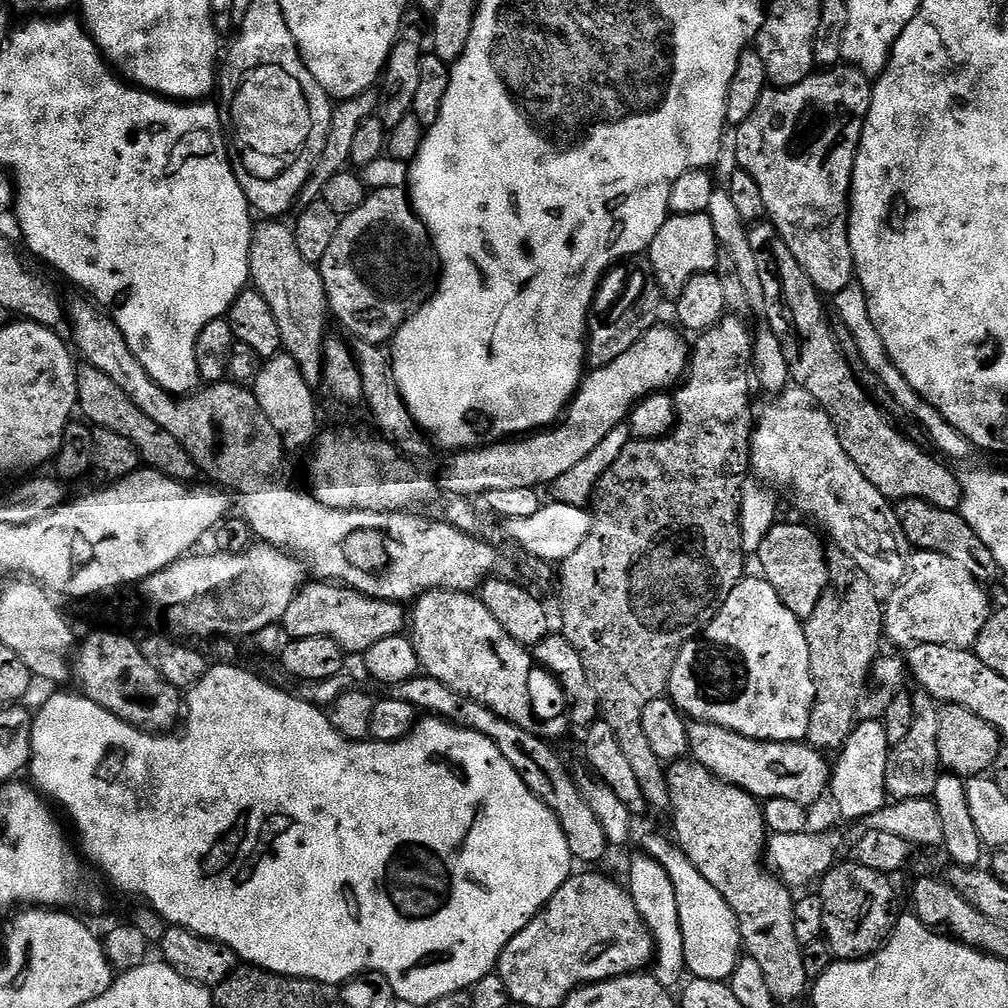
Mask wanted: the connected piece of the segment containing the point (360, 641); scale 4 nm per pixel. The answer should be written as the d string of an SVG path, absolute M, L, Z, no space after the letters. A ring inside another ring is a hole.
M308 582L297 592L294 600L290 602L290 606L286 606L282 629L284 628L285 637L294 640L325 636L334 642L338 642L338 646L343 648L345 653L357 652L357 654L363 654L370 650L370 646L374 646L374 642L382 642L382 638L399 636L405 631L406 612L405 609L403 612L400 608L403 607L399 603L361 596L359 592L354 592L351 588L337 586L332 582Z

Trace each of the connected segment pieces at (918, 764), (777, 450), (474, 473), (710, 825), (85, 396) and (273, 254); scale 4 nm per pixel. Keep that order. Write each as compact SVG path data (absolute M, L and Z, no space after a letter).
M923 690L917 693L912 696L916 717L911 723L910 732L906 734L906 738L902 738L902 742L891 745L887 760L885 788L887 795L893 801L922 800L931 797L942 775L938 758L938 730L936 729L938 702Z
M789 386L775 397L773 404L757 411L754 416L754 427L751 435L750 468L756 472L757 481L765 485L781 484L784 488L792 488L796 495L796 504L808 516L813 516L828 531L828 536L837 544L839 551L848 556L866 574L872 583L877 596L884 598L900 583L900 579L908 573L910 545L902 530L896 509L877 488L854 466L854 462L842 450L842 442L838 442L838 434L822 406L805 388Z
M657 326L638 338L626 354L618 354L610 366L593 368L581 379L571 404L562 419L551 430L541 430L523 438L509 438L498 444L460 450L444 468L448 483L448 496L452 498L477 498L490 492L543 489L556 483L566 470L574 470L610 430L621 427L628 413L641 400L661 390L672 390L685 378L689 367L690 344L683 340L675 327Z
M672 762L666 768L670 786L670 817L676 827L675 843L694 862L698 874L726 898L730 910L738 918L738 930L743 951L763 970L770 994L781 1005L792 1004L809 995L810 976L804 965L805 949L794 934L794 896L787 884L766 867L766 845L770 833L764 826L764 810L761 801L748 792L735 788L710 774L701 764L695 762Z
M81 365L76 373L76 385L79 394L77 405L79 411L83 412L83 419L93 427L110 430L114 434L121 434L135 446L140 454L140 459L151 471L161 472L172 480L181 482L195 481L198 476L196 463L188 457L186 450L178 442L178 438L170 438L158 422L152 421L126 394L124 390L112 378L103 374L96 367Z
M260 222L255 225L252 237L252 257L248 263L255 291L270 302L278 318L278 334L282 334L283 351L298 364L302 374L312 386L319 385L322 358L320 349L324 346L324 338L330 309L328 296L324 291L312 292L314 284L314 266L298 254L298 242L294 242L294 234L284 222Z

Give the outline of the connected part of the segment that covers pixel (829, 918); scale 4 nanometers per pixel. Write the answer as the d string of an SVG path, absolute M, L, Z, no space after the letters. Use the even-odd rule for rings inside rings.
M858 862L844 863L837 863L836 867L830 869L818 884L818 894L822 898L822 914L824 915L823 939L828 940L836 960L864 960L884 946L885 940L892 933L892 927L896 925L898 917L896 892L888 881L891 879L885 873L870 870Z

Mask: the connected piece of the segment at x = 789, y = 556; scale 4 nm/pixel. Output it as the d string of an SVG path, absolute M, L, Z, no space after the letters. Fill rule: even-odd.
M773 524L764 536L758 553L763 579L774 586L778 598L782 598L785 609L799 618L807 618L814 614L814 606L818 606L818 598L822 598L822 590L828 588L828 556L820 545L820 540L804 524Z

